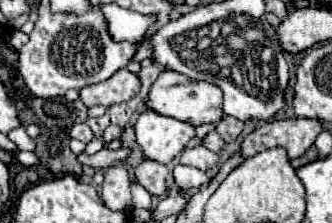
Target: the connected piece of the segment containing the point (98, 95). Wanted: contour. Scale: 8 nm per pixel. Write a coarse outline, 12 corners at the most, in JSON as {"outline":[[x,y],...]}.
{"outline":[[122,68],[82,88],[86,106],[112,106],[140,90],[138,76]]}

